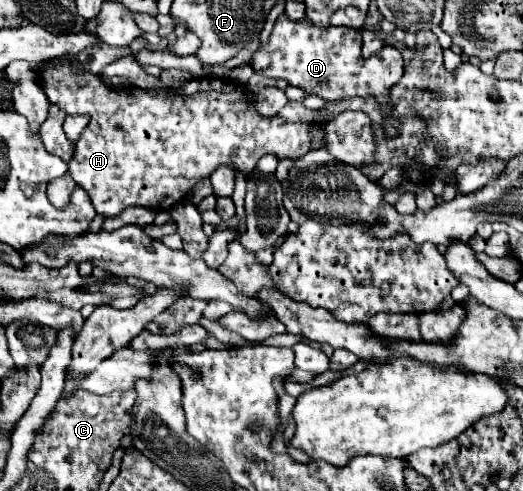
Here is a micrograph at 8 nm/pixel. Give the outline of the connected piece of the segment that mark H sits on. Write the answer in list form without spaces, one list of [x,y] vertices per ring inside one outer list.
[[[77,60],[57,66],[53,66],[51,62],[41,62],[37,64],[37,74],[51,104],[57,104],[69,116],[83,114],[91,118],[83,130],[83,146],[75,148],[75,156],[69,162],[69,172],[73,180],[83,190],[87,190],[97,214],[103,214],[107,218],[121,214],[127,206],[171,210],[177,202],[189,196],[191,188],[197,182],[209,178],[219,166],[231,166],[241,174],[249,174],[255,168],[257,160],[265,154],[273,154],[277,156],[277,160],[289,158],[295,162],[311,150],[309,144],[313,144],[313,130],[323,132],[325,150],[333,154],[335,160],[355,168],[365,168],[375,162],[377,146],[375,134],[371,130],[371,120],[365,112],[359,110],[345,110],[331,116],[329,120],[321,120],[317,118],[319,110],[311,110],[301,102],[289,102],[283,112],[267,118],[255,110],[255,104],[249,96],[245,98],[245,102],[219,102],[215,98],[209,100],[207,90],[197,90],[191,96],[171,90],[141,90],[137,86],[113,90],[103,84],[99,74],[85,70]]]

